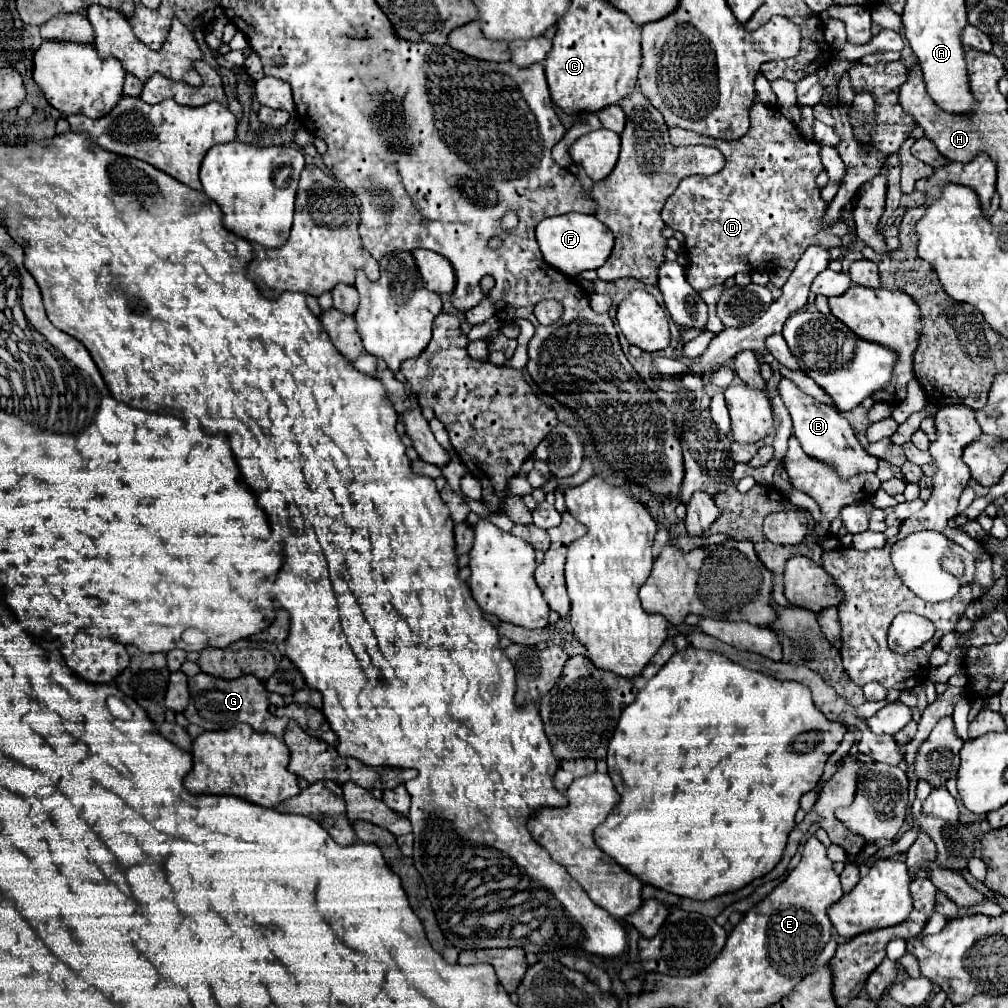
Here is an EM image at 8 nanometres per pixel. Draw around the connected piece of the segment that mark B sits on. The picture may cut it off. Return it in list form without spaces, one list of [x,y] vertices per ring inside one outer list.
[[[782,378],[778,390],[780,390],[780,396],[782,396],[788,412],[790,412],[792,426],[794,426],[794,436],[800,440],[804,452],[810,458],[818,458],[820,462],[824,462],[828,466],[834,466],[834,470],[836,470],[836,474],[840,474],[840,478],[852,478],[860,472],[876,472],[878,458],[870,456],[860,446],[858,438],[854,436],[852,426],[848,424],[848,420],[836,408],[810,398],[788,378]]]

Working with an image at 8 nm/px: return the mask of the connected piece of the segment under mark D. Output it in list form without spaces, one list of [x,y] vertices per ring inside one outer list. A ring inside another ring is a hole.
[[[756,102],[754,106],[752,106],[752,110],[750,110],[750,122],[752,122],[752,126],[750,126],[750,130],[748,130],[748,134],[744,136],[744,138],[740,138],[740,140],[736,140],[736,142],[726,142],[726,140],[716,140],[716,138],[706,138],[706,136],[700,136],[700,134],[694,134],[694,132],[688,132],[688,130],[682,130],[682,128],[670,128],[670,142],[672,142],[672,146],[694,146],[694,144],[702,144],[702,146],[714,146],[714,148],[718,148],[724,156],[726,156],[726,166],[722,168],[722,172],[718,172],[718,174],[714,174],[714,176],[690,176],[690,178],[684,178],[680,184],[678,184],[678,188],[674,190],[674,194],[666,200],[666,204],[664,204],[664,210],[662,210],[662,220],[666,222],[666,226],[670,226],[672,230],[678,230],[678,232],[682,232],[684,236],[686,236],[686,256],[690,256],[688,258],[688,282],[690,282],[690,286],[694,288],[694,290],[704,290],[704,288],[710,288],[710,286],[716,286],[716,284],[724,284],[724,280],[726,278],[730,278],[730,276],[734,276],[734,274],[738,274],[738,272],[760,272],[760,270],[772,270],[772,266],[782,266],[782,268],[788,268],[788,270],[794,270],[794,266],[796,266],[796,262],[800,260],[800,256],[804,254],[804,250],[808,248],[808,246],[824,246],[824,248],[838,248],[838,246],[842,246],[842,240],[840,238],[836,238],[830,230],[828,230],[828,226],[832,226],[832,224],[822,224],[820,220],[822,220],[822,216],[824,216],[824,212],[828,210],[828,202],[824,202],[822,198],[820,198],[820,188],[816,186],[816,176],[824,170],[824,166],[822,166],[822,162],[820,162],[820,154],[818,154],[818,146],[814,146],[814,142],[808,142],[808,140],[804,140],[802,136],[800,136],[800,132],[796,130],[796,126],[792,126],[792,122],[788,122],[780,112],[778,112],[778,108],[774,108],[774,106],[764,106],[764,104],[760,104],[760,102]]]

